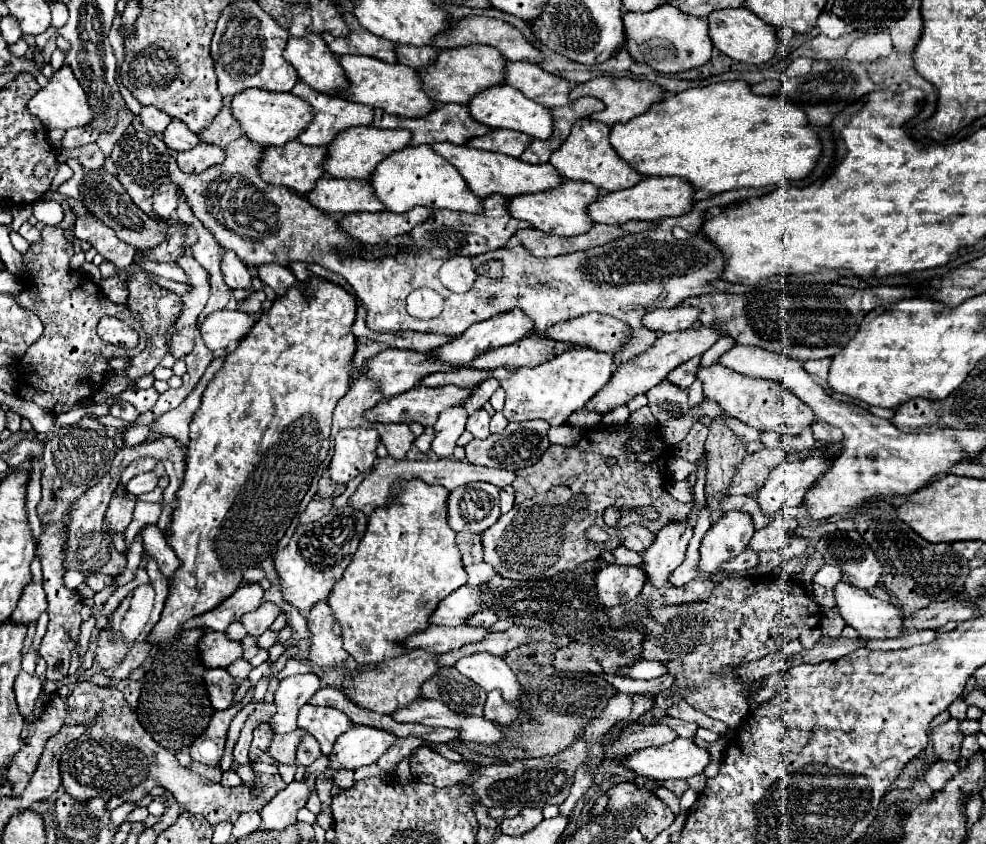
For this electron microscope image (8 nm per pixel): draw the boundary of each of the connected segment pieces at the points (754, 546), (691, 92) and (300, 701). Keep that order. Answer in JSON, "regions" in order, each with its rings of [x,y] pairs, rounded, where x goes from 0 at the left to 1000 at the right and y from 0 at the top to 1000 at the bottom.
{"regions":[[[[790,610],[778,624],[766,629],[766,634],[762,636],[758,650],[762,650],[762,653],[784,653],[784,650],[792,650],[792,648],[798,646],[798,641],[804,634],[806,624],[808,624],[808,615]]],[[[733,96],[717,103],[703,103],[687,113],[676,113],[658,132],[636,146],[620,150],[618,167],[626,184],[650,207],[685,207],[705,224],[733,229],[749,222],[776,222],[794,214],[816,212],[831,184],[833,172],[827,155],[816,146],[816,134],[794,115],[764,113],[756,96]]],[[[319,797],[297,800],[283,807],[283,816],[279,819],[281,845],[275,850],[279,868],[294,868],[301,864],[303,840],[317,826],[324,814],[326,805]]]]}

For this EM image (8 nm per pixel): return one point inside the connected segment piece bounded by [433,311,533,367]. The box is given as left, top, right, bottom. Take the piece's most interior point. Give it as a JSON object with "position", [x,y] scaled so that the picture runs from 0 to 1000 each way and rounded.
{"position":[512,390]}

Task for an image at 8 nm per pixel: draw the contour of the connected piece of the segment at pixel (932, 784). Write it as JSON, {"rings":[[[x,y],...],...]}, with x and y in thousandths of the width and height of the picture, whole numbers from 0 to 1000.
{"rings":[[[951,900],[941,910],[937,924],[946,937],[952,937],[971,916],[972,908],[969,904]]]}

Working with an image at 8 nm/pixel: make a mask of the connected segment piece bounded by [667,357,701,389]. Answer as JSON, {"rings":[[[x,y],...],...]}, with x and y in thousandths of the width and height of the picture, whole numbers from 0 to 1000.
{"rings":[[[703,423],[703,425],[699,425],[697,430],[689,432],[687,437],[683,437],[683,442],[678,442],[676,451],[685,454],[685,456],[691,456],[693,461],[697,461],[697,459],[699,459],[699,456],[705,451],[709,428],[711,428],[711,423]]]}

